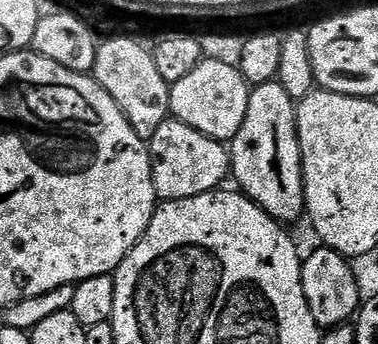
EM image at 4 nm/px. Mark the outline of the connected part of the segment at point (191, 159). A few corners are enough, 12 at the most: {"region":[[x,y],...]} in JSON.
{"region":[[170,117],[147,146],[158,200],[230,178],[226,144]]}

